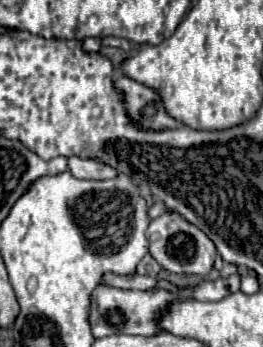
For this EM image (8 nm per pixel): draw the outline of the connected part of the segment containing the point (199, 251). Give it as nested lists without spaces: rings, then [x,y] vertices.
[[[164,212],[162,216],[154,218],[146,230],[146,236],[150,242],[150,254],[168,272],[208,276],[208,272],[214,266],[214,258],[216,258],[214,242],[200,228],[184,220],[178,212]]]

